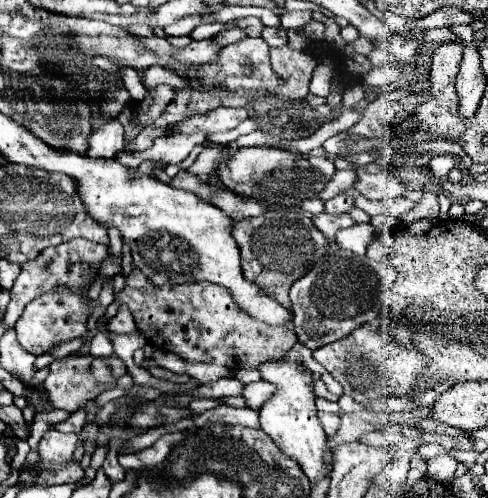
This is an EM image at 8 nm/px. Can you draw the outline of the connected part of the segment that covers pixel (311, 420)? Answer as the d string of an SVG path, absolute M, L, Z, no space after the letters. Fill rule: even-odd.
M286 356L266 360L260 366L260 376L264 382L272 382L276 386L276 392L270 400L264 402L260 408L260 426L262 430L282 448L284 454L294 458L308 480L316 482L324 478L324 446L326 446L326 434L324 428L316 416L314 400L318 398L312 390L312 372L300 362L300 360L288 360Z

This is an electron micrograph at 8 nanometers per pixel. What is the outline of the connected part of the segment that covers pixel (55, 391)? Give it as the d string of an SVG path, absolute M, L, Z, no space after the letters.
M90 354L88 356L70 356L70 358L64 358L64 360L54 360L50 364L48 376L40 384L40 392L44 394L44 400L56 410L66 410L68 414L74 414L76 410L84 408L90 400L94 400L98 394L106 392L110 386L98 382L90 372L92 360L94 360L94 356L90 356Z

